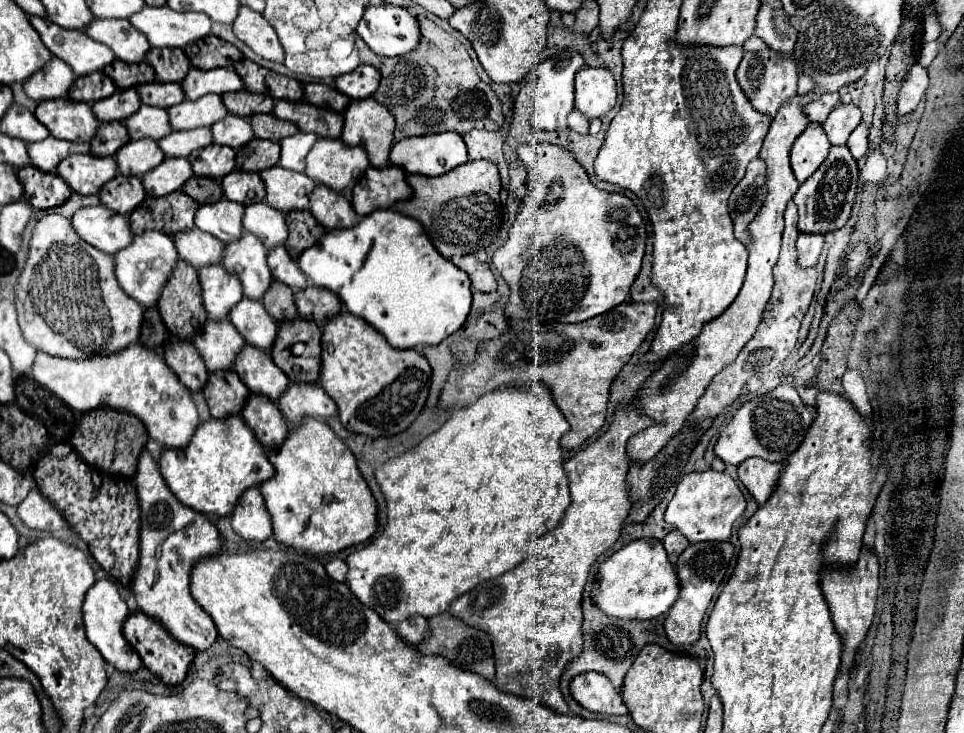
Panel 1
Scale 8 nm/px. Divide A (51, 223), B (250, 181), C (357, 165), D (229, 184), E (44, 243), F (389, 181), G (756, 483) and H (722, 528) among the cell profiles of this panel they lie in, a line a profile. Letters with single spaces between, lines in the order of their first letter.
A E
B D
C
F
G
H

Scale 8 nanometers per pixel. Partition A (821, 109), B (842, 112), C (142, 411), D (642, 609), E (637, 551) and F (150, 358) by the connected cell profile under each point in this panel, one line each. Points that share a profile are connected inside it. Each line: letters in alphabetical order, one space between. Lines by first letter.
A
B
C F
D E

